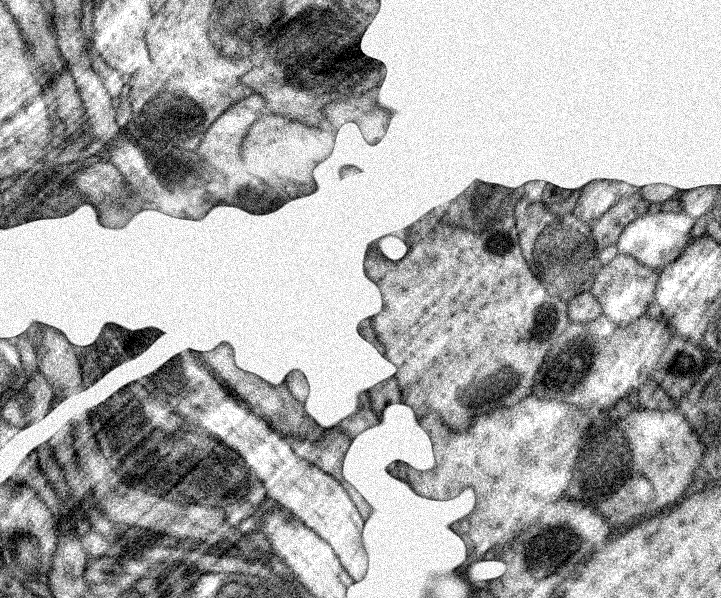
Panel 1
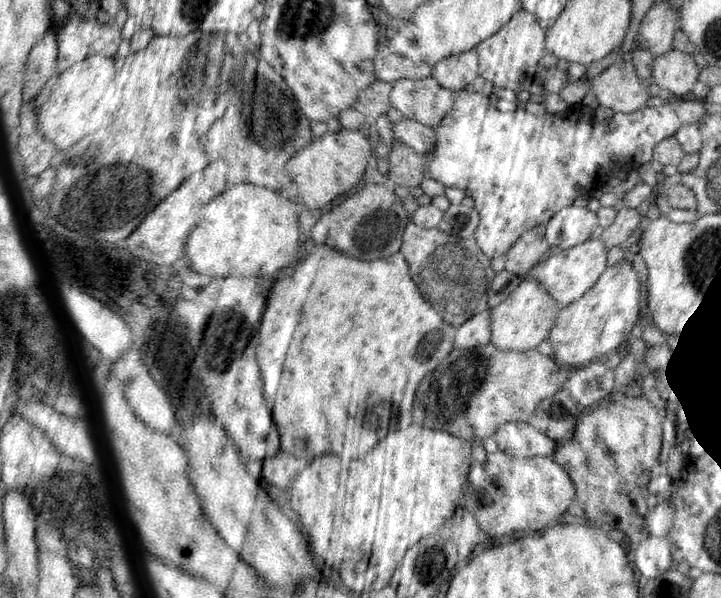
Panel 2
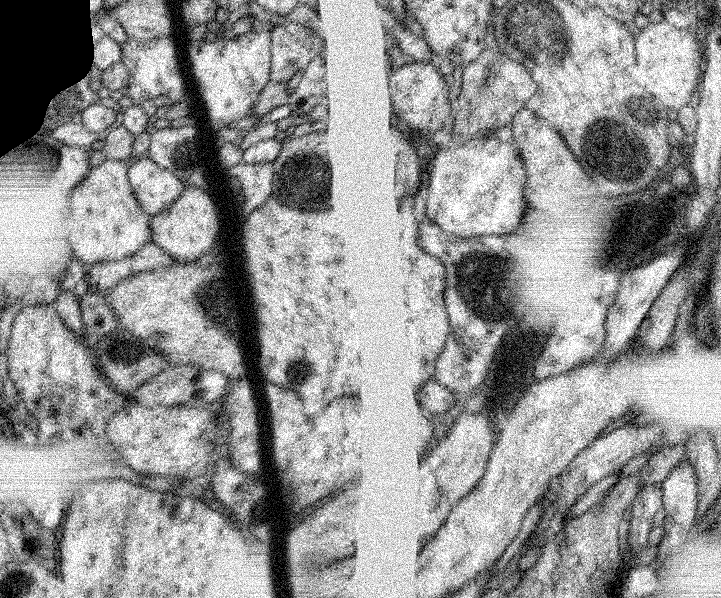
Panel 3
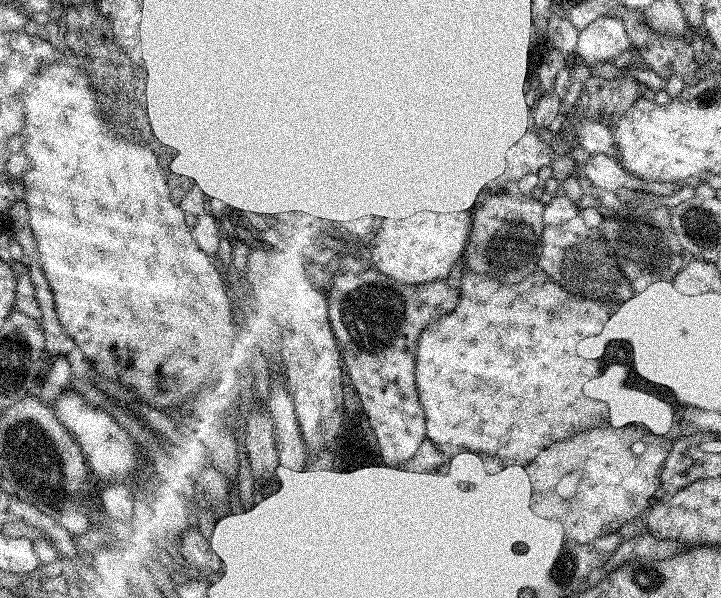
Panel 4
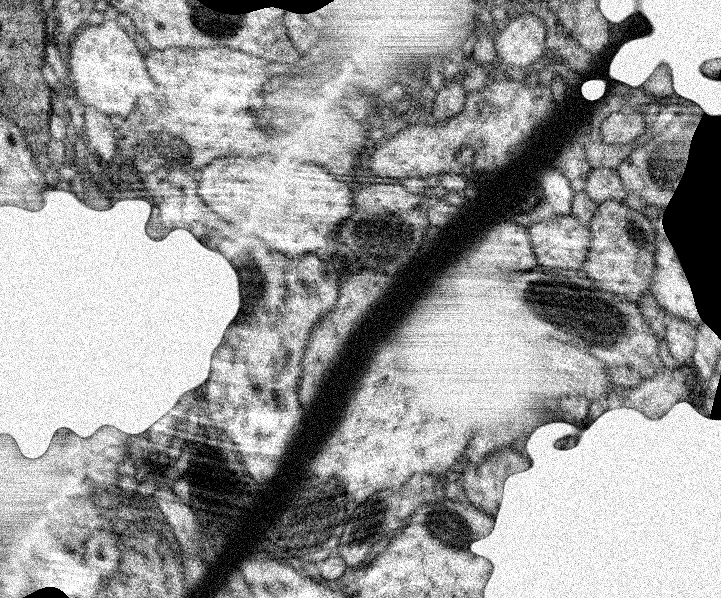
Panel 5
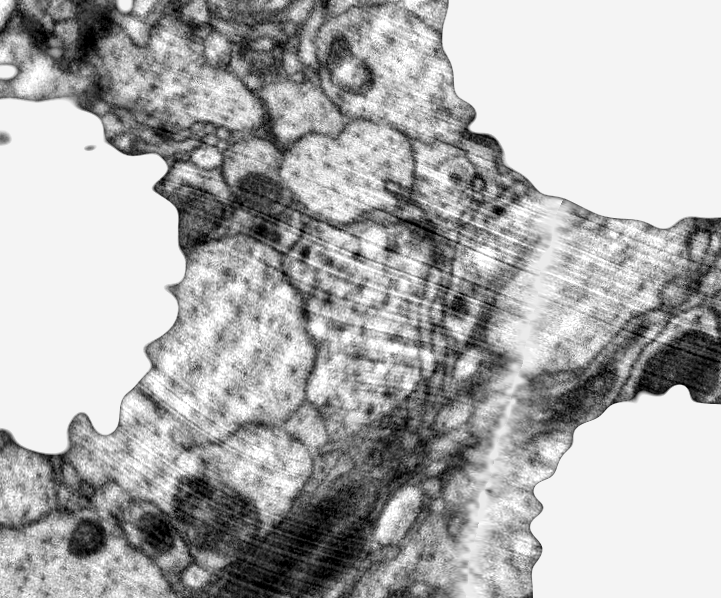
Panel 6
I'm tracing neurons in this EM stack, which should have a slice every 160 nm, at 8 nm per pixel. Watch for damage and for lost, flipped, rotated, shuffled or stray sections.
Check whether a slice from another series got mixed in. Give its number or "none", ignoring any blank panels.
none

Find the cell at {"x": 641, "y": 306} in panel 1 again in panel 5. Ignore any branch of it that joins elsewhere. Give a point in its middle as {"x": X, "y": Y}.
{"x": 508, "y": 251}

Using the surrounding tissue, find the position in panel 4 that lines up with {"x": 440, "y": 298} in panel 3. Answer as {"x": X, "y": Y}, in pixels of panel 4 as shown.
{"x": 416, "y": 355}

